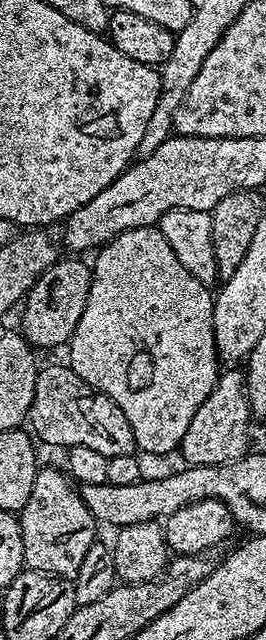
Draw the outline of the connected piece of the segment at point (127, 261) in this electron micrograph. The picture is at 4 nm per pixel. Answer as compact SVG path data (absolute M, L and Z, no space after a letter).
M156 226L122 232L96 256L86 312L82 312L82 320L78 320L78 328L72 333L67 361L86 384L122 408L135 434L137 451L168 454L179 447L190 420L194 420L194 412L210 396L222 373L212 319L213 291L184 267Z

